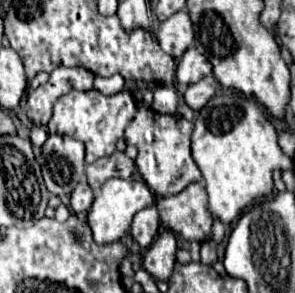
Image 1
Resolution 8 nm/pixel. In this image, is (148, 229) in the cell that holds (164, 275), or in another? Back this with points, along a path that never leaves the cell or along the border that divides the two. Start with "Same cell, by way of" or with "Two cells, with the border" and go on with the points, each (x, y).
Two cells, with the border (143, 252), (146, 252), (148, 250), (148, 247), (155, 241), (155, 238), (159, 235)

